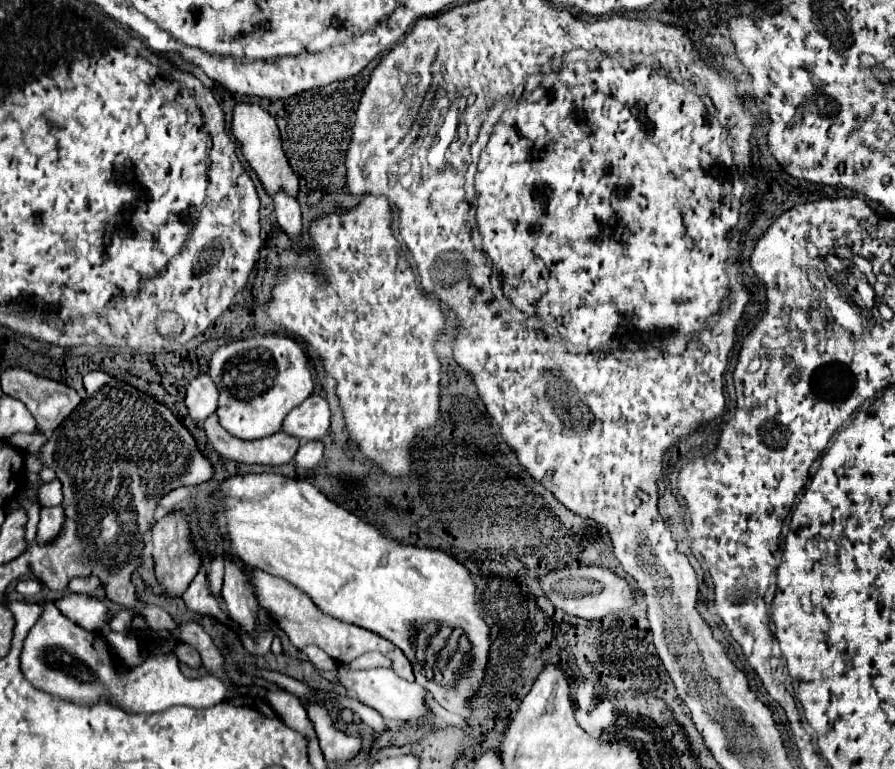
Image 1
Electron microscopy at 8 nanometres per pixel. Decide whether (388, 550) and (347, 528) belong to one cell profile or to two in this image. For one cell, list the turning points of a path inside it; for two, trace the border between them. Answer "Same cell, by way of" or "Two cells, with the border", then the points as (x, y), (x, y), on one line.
Same cell, by way of (369, 534)

